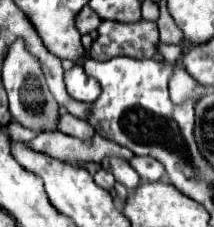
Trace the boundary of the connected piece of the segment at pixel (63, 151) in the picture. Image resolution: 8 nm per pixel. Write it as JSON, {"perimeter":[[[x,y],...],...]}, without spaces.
{"perimeter":[[[42,132],[30,142],[30,146],[56,160],[80,162],[80,164],[86,164],[86,162],[100,164],[104,156],[124,156],[124,160],[130,160],[134,156],[132,152],[128,152],[128,148],[118,146],[112,140],[102,140],[96,134],[88,140],[80,140],[62,132],[54,132],[54,134]]]}

